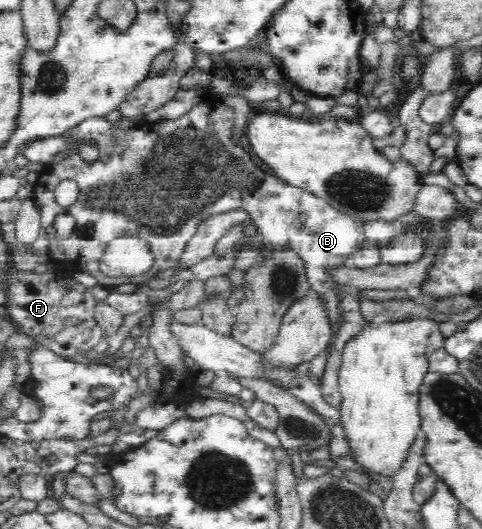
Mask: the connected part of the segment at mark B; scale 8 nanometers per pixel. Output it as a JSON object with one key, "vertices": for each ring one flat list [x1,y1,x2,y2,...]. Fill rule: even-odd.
{"vertices":[[209,97,209,101,204,101,192,108,192,110,177,119,168,119,162,121,147,121,142,122,139,125,134,125,132,127,122,127,122,125,118,125,118,122,111,122,107,120,105,117,92,117,82,122,67,128,62,134,61,137,64,139,66,143,66,148,64,150,64,159,58,163,52,163,49,166,45,167,43,171,41,171,38,180,33,184,32,190,32,201,36,206,38,206,38,213,40,213,40,228,42,228,42,234,44,234,44,238,46,238,46,244,48,244,48,250,46,250,46,254,48,260,51,265,57,264,72,264,72,270,76,271,86,271,92,273,98,281,98,284,102,287,115,287,120,286,126,283,126,275,122,276,106,276,100,272,98,263,104,258,104,254,106,254,106,250,108,250,108,246,116,240,116,238,122,238,122,236,133,236,142,242,145,242,145,245,148,247,150,256,152,257,153,263,152,266,146,271,146,276,148,278,152,278,159,270,168,268,169,266,175,265,180,263,180,258,182,258,182,254,186,252,186,248,188,248,188,244,190,244,190,240,196,236,196,232,198,232,198,228,200,228,200,224,204,222,204,220,208,220,215,216,216,214,226,212,226,210,232,210,232,208,244,208,250,217,250,221,252,221,255,225,258,225,260,231,262,231,262,235,266,237,266,241,270,241,272,243,272,247,274,249,285,247,286,245,292,247,294,251,300,253,302,255,302,259,306,261,306,268,308,272,308,280,311,284,311,294,315,296,321,302,321,306,323,306,323,310,327,314,327,322,329,322,330,330,331,330,331,339,326,348,320,353,314,360,311,360,304,368,295,372,293,377,288,377,285,380,285,393,286,395,290,395,294,401,298,401,304,409,308,409,310,413,316,415,320,421,324,422,324,427,326,427,326,431,330,433,330,440,328,440,328,448,330,449,331,455,334,456,344,456,348,455,348,447,346,447,346,441,344,441,344,433,342,433,342,427,340,427,340,412,339,410,328,404,328,402,324,399,324,393,322,392,322,384,323,384,323,376,326,370,326,366,328,366,328,356,330,356,330,350,332,350,334,346,334,340,336,340,336,336,340,336,340,332,342,332,342,328,344,328,344,324,346,324,346,319,344,319,344,309,342,309,342,298,344,295,340,294,340,281,336,281,334,279,334,270,340,270,340,268,344,268,346,266,346,260,350,258,350,256,354,255,354,252,358,252,361,248,368,246,368,244,374,244,378,249,386,247,392,240,398,240,398,238,402,238,402,236,406,236,406,234,418,234,420,236,427,235,427,233,432,231,432,219,422,214,417,214,416,212,410,212,405,216,397,218,396,220,390,222,384,222,382,220,376,222,360,222,355,221,350,215,342,215,341,213,335,212,334,209,330,209,330,205,327,204,325,200,321,198,316,198,313,194,302,190,301,188,296,188,291,184,288,184,285,180,282,180,278,177,273,176,272,174,268,174,265,171,262,171,262,168,256,164,256,162,250,162,252,160,252,156,244,150,244,146,240,144,240,140,238,138,234,138,232,134,234,134,234,126,236,126,236,118,234,118,234,110,232,107,225,105,222,103,222,100,214,99,213,97],[84,144,91,144,95,146,99,150,100,160,95,162,94,164,86,164,85,162,81,161,79,157,80,148,84,146],[62,180,74,180,78,185,78,196,76,198,75,203,70,204,70,206,60,206,57,201,53,199,53,191,55,187,62,182],[58,216,72,216,74,218,74,222,76,225,72,231,72,233,67,238,62,238,62,236,58,236,56,233,56,220,58,220]]}

